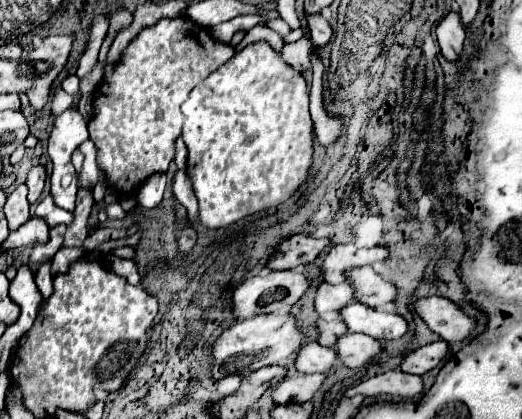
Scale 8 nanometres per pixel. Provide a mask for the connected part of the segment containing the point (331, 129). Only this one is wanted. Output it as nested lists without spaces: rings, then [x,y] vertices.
[[[316,55],[312,59],[312,85],[310,85],[310,115],[314,121],[314,131],[318,135],[318,141],[328,147],[334,139],[338,139],[344,119],[334,119],[326,113],[326,105],[322,101],[322,73],[326,71],[324,63]]]

